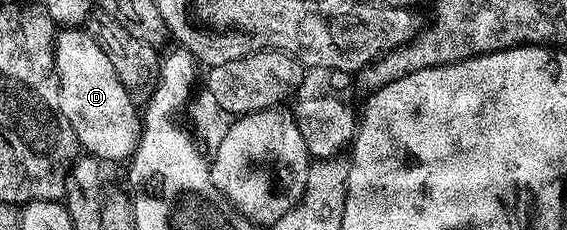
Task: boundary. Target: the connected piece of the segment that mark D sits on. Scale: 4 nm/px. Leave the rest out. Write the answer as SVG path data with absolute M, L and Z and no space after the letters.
M82 27L63 28L54 38L54 66L60 87L60 111L72 123L79 146L102 163L125 162L133 157L142 138L140 109L124 91L124 83L116 79L112 62L93 32Z

